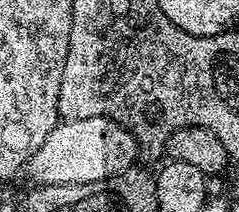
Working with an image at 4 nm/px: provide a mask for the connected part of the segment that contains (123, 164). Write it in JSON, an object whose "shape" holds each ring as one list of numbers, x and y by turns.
{"shape":[[108,117,68,119,57,123,44,145,36,149,28,164,28,175,30,171,33,182,43,187,104,181,131,170,135,166,134,158,139,155,140,148,132,133,116,121]]}

